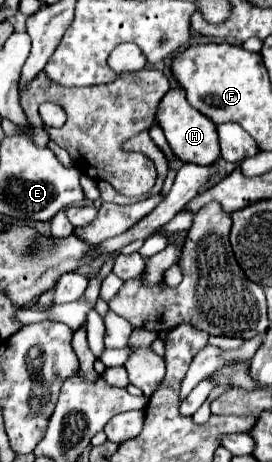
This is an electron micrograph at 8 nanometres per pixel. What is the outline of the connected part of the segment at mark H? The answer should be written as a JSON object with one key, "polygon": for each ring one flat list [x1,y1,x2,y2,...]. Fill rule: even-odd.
{"polygon":[[172,88,166,92,166,96,160,100,158,104,158,112,156,112,156,124,164,130,166,140,172,148,172,152,176,154,176,158,180,158,182,162,192,162,198,166,210,166,216,162,216,158,220,156,220,146,218,146,218,134,216,134,216,126,214,122,210,122,206,116,202,116,202,112,194,110,182,88]]}

